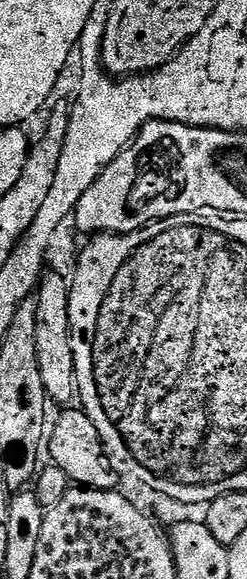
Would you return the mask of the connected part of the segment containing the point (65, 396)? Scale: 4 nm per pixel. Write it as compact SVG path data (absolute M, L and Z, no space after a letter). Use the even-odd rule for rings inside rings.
M48 270L41 278L37 291L39 328L37 344L40 349L40 367L44 385L50 398L60 406L68 406L77 395L77 377L75 375L75 355L71 337L70 280L59 273Z

